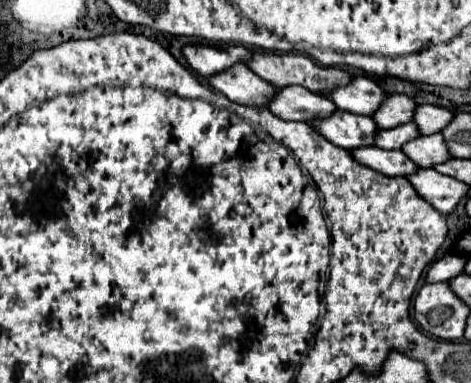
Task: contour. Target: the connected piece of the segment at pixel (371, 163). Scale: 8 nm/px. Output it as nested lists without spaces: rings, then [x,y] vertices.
[[[361,146],[359,150],[349,150],[349,154],[359,164],[373,168],[385,176],[407,176],[417,170],[417,166],[401,150],[381,150],[377,146]]]

